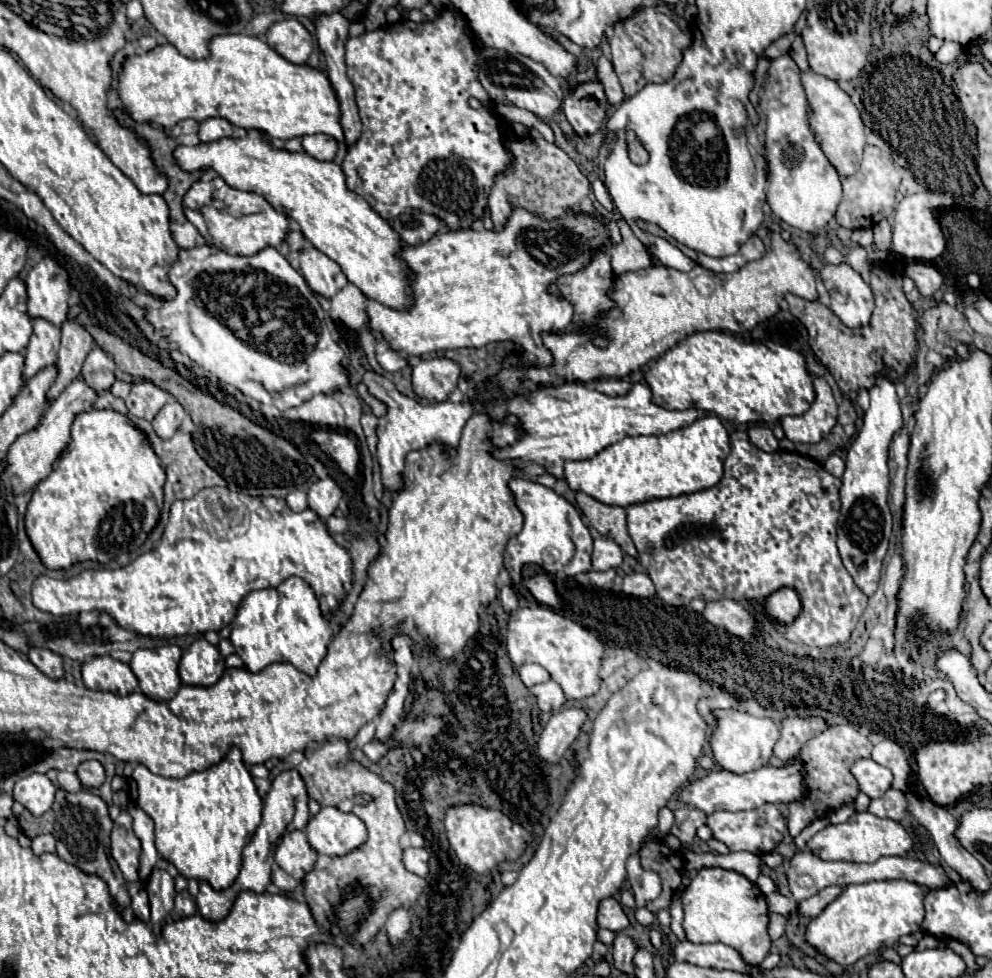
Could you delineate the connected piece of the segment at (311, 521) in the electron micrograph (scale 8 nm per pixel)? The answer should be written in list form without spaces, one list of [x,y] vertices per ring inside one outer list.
[[[238,492],[238,496],[248,508],[248,524],[244,520],[242,526],[234,530],[234,538],[222,538],[218,534],[210,534],[198,512],[200,506],[198,498],[176,500],[170,508],[170,522],[166,524],[166,532],[156,550],[138,556],[132,564],[118,570],[84,570],[70,580],[54,580],[48,576],[40,576],[32,584],[34,606],[54,616],[102,610],[108,612],[122,628],[152,638],[172,638],[172,636],[184,636],[184,634],[208,632],[208,630],[220,632],[224,626],[228,626],[234,620],[240,602],[250,592],[262,588],[274,588],[286,578],[298,576],[314,588],[322,612],[330,616],[332,608],[338,606],[350,590],[352,562],[348,550],[334,542],[334,538],[326,530],[324,520],[318,518],[310,508],[296,514],[286,506],[284,500],[278,498],[252,498],[242,492]]]

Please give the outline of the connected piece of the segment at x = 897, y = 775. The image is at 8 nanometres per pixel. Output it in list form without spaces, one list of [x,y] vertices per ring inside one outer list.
[[[892,740],[878,742],[872,748],[872,760],[886,766],[894,774],[894,782],[892,782],[894,790],[902,790],[902,792],[906,790],[906,786],[909,784],[911,768],[908,766],[904,750],[896,742],[892,742]]]

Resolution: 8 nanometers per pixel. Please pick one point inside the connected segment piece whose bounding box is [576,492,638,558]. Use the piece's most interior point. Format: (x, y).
(610, 521)

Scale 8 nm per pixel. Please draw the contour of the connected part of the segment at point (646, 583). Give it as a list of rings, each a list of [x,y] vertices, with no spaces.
[[[628,574],[628,576],[624,576],[622,592],[630,594],[630,596],[638,596],[638,598],[650,598],[650,596],[656,594],[654,584],[650,582],[648,574]]]

